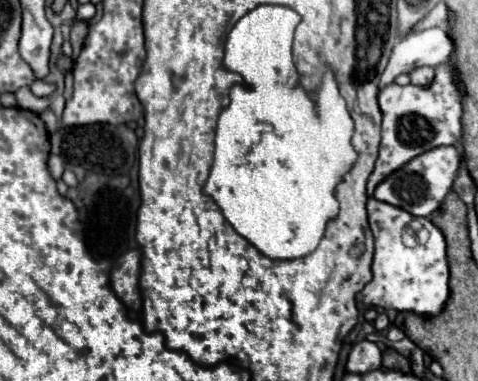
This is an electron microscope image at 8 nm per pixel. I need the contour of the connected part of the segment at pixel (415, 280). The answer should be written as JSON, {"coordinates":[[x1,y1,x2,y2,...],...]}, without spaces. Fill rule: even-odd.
{"coordinates":[[371,197,367,201,369,225,375,237,373,279,357,295,363,305,379,309,413,311,425,317,443,313,449,299,449,263,445,251,445,237,427,217,415,217,389,203]]}

